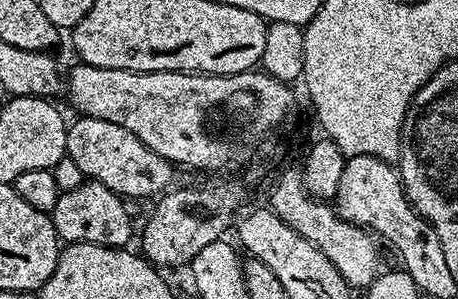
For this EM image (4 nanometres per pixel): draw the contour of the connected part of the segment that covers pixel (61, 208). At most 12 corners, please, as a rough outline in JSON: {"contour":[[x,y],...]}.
{"contour":[[85,179],[50,214],[64,244],[133,243],[125,201]]}

